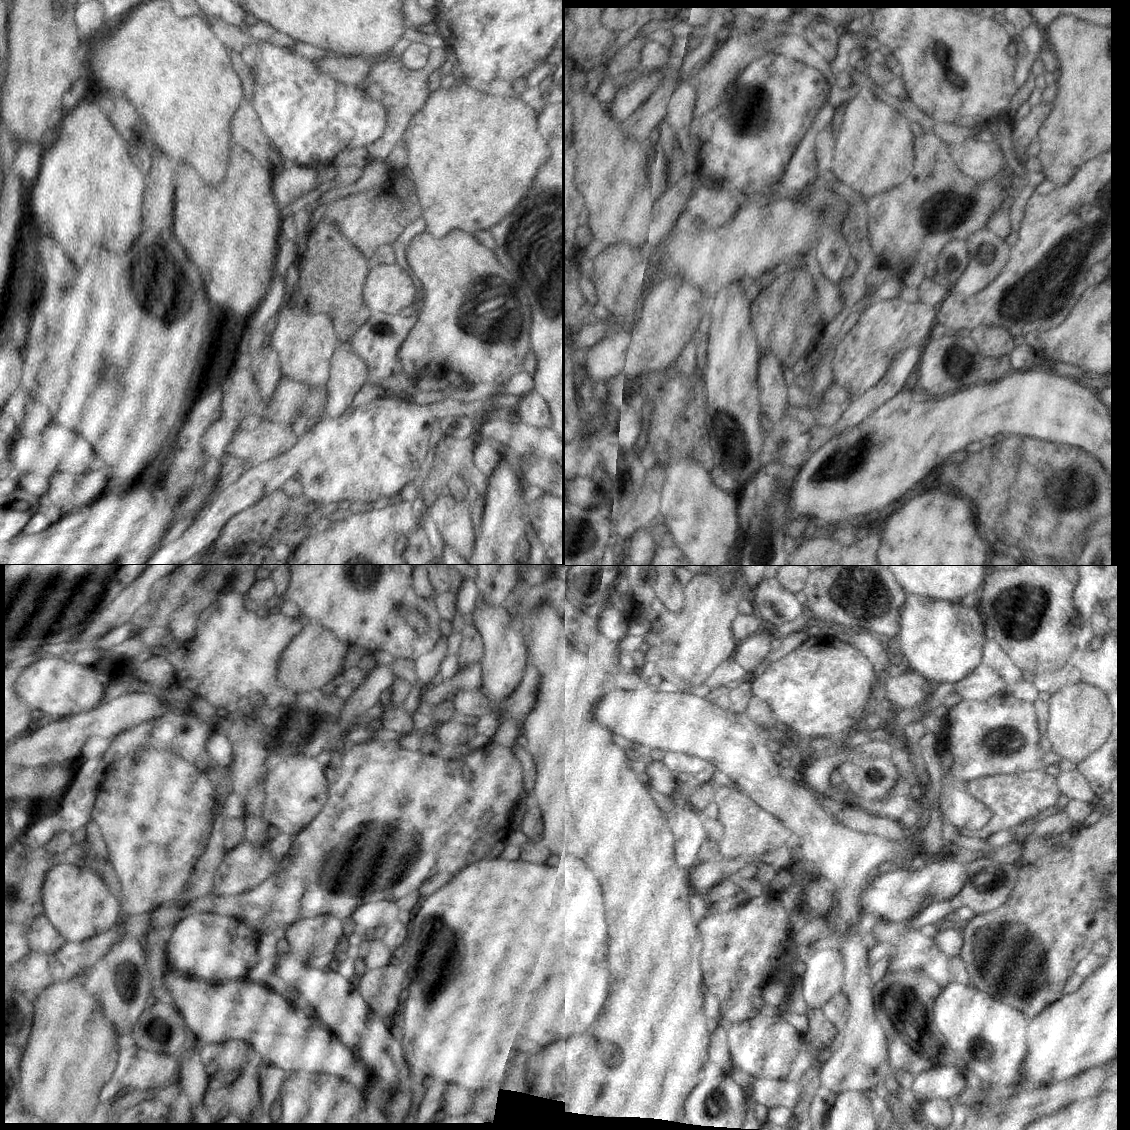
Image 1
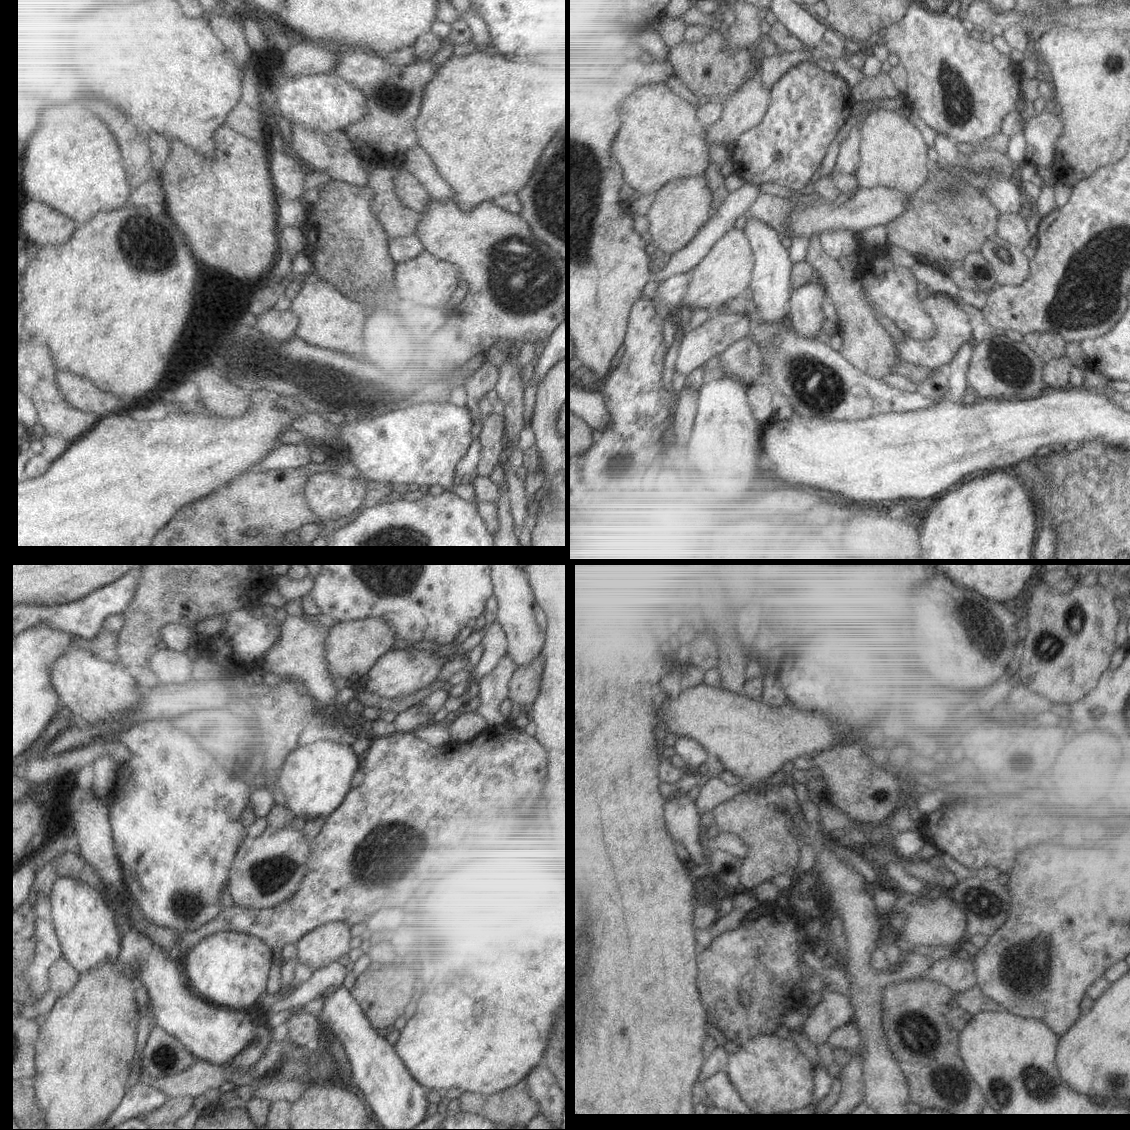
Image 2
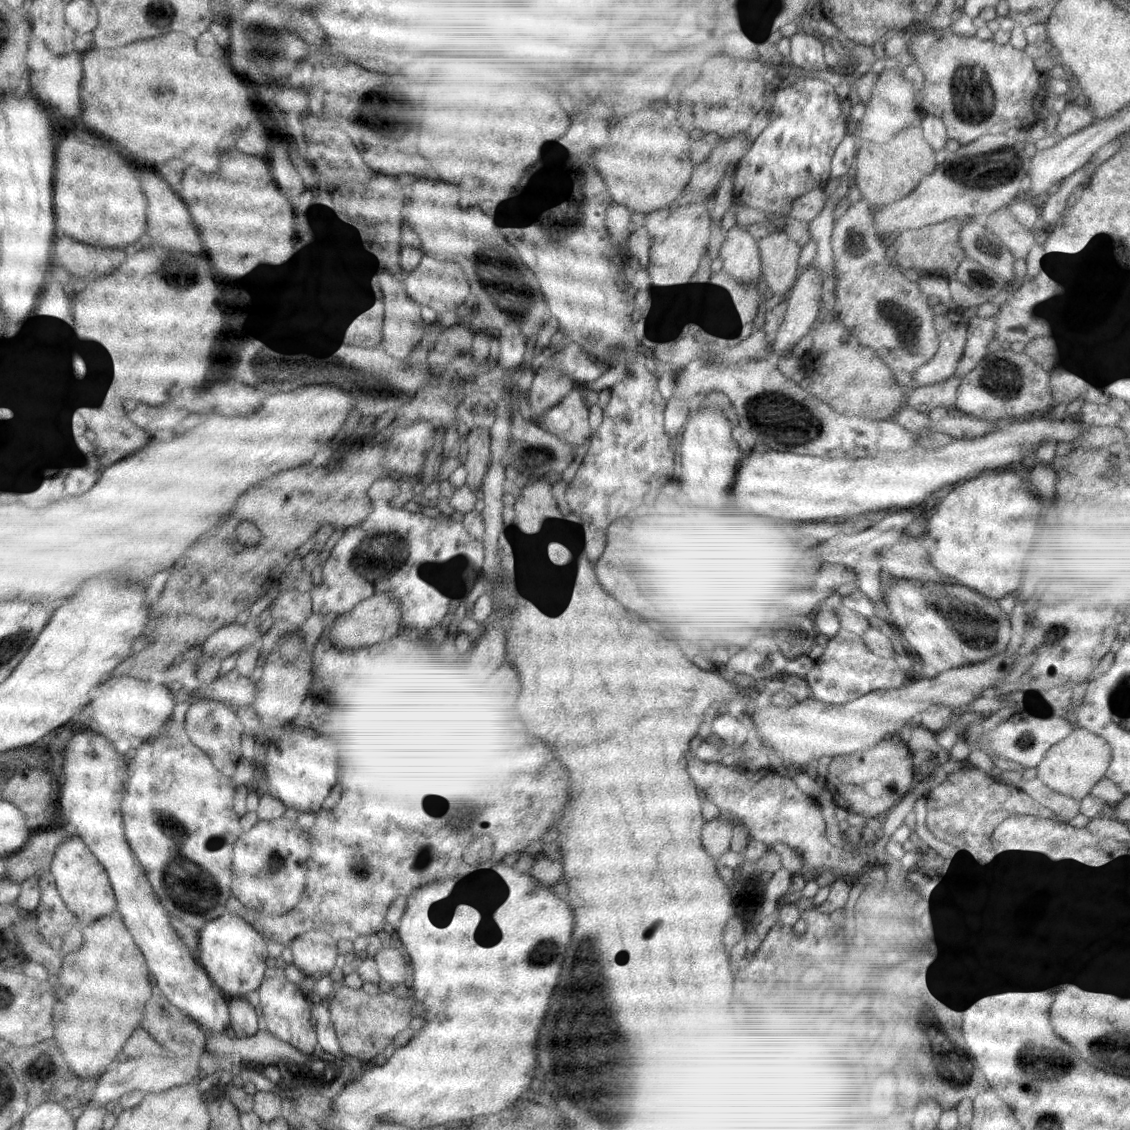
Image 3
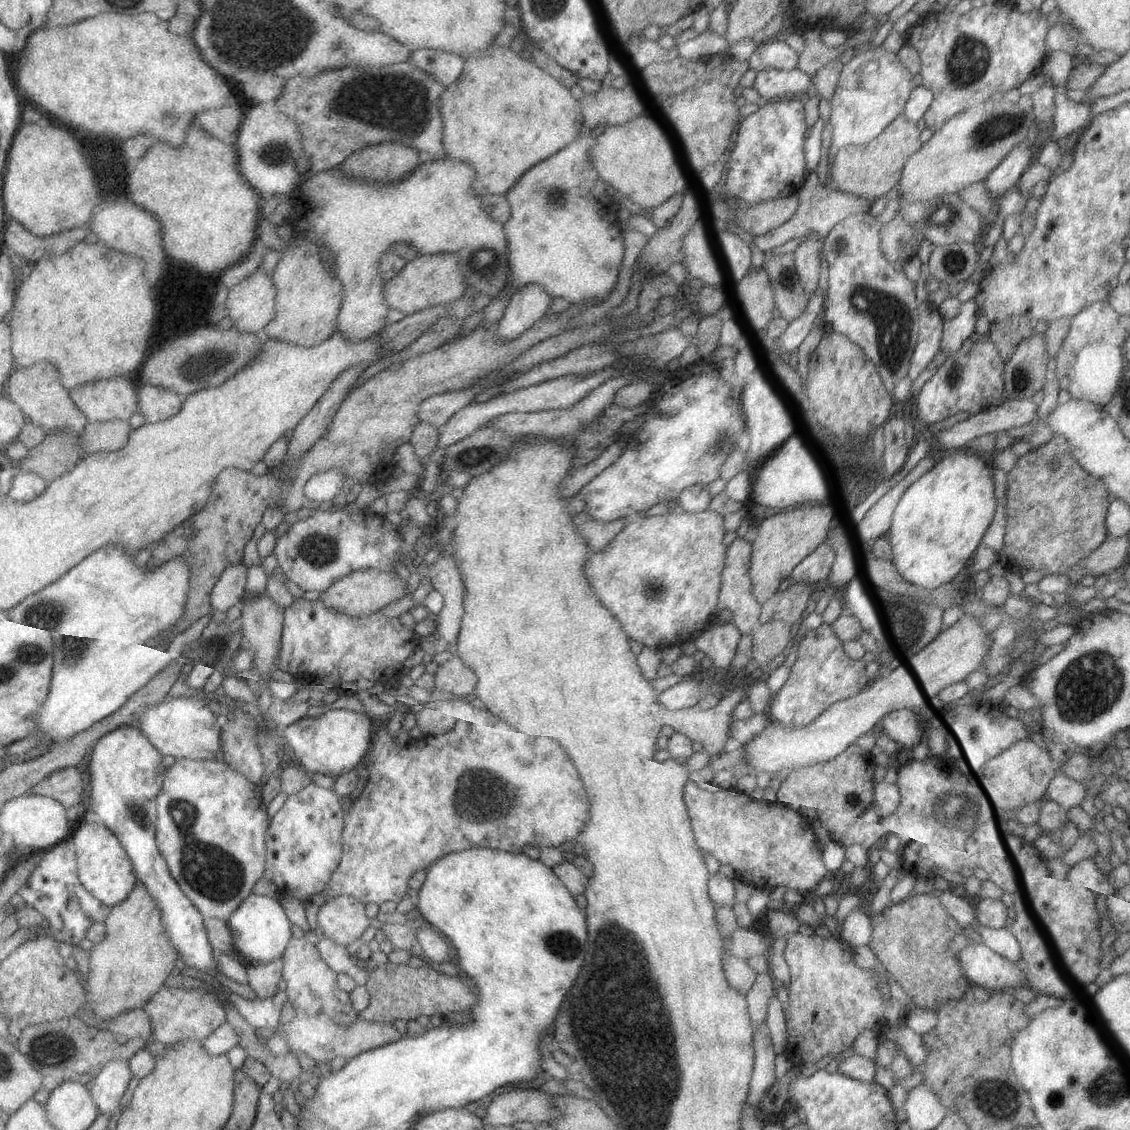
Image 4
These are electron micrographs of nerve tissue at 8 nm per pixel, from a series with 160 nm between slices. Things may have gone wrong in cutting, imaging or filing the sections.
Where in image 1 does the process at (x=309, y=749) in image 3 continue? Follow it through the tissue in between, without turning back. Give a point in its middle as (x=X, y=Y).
(x=295, y=792)

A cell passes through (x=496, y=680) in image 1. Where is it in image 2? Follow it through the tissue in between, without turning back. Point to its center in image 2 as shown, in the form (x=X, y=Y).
(x=525, y=627)

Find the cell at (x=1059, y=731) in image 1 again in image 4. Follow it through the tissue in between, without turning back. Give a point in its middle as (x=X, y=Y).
(x=1018, y=778)

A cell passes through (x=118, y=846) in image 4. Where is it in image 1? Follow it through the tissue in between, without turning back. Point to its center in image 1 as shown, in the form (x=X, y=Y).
(x=78, y=902)

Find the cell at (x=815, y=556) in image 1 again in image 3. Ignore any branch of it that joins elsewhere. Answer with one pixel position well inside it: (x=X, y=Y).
(x=907, y=560)

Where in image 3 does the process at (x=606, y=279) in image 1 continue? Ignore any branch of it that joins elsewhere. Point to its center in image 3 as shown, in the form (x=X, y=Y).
(x=678, y=240)

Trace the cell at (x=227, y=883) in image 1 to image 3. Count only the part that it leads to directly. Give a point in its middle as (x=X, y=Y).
(x=268, y=869)

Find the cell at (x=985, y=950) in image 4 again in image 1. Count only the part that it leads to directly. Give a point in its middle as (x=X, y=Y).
(x=900, y=897)

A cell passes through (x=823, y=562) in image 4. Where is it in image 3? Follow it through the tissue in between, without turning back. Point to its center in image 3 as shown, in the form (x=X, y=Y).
(x=859, y=552)

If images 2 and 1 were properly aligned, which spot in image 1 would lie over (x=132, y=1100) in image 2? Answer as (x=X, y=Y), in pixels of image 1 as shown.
(x=134, y=1064)

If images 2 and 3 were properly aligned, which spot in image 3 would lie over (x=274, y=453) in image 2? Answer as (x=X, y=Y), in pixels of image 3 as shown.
(x=294, y=458)

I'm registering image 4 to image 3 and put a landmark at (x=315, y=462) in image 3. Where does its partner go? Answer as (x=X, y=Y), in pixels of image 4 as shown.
(x=245, y=467)

